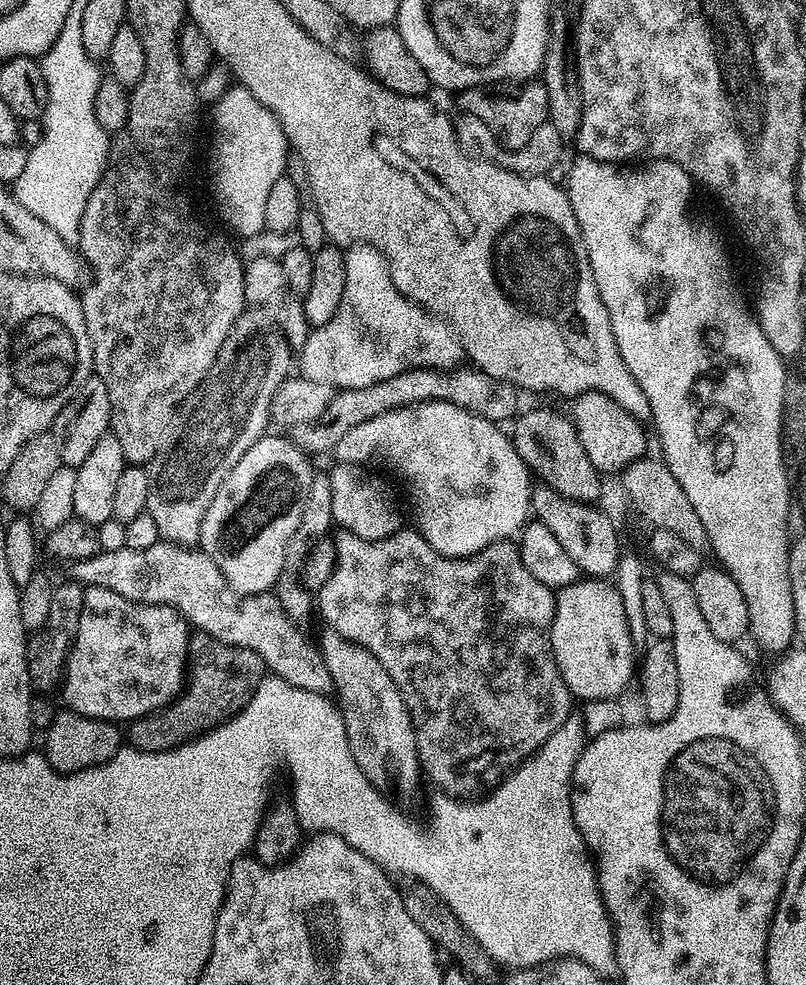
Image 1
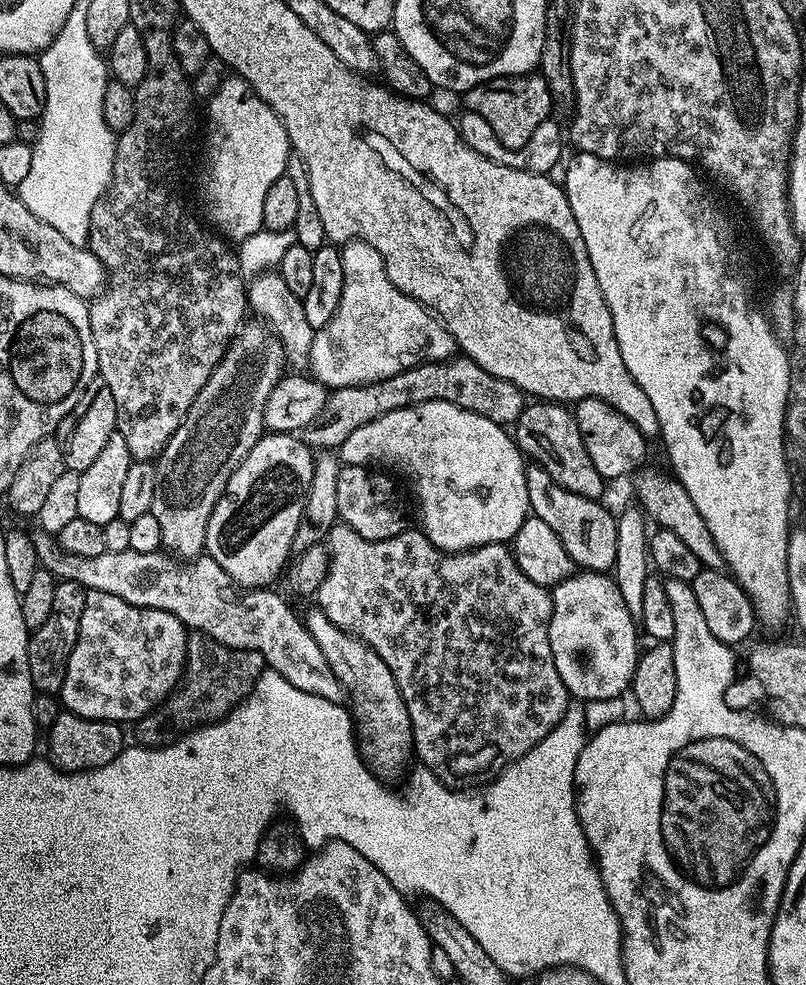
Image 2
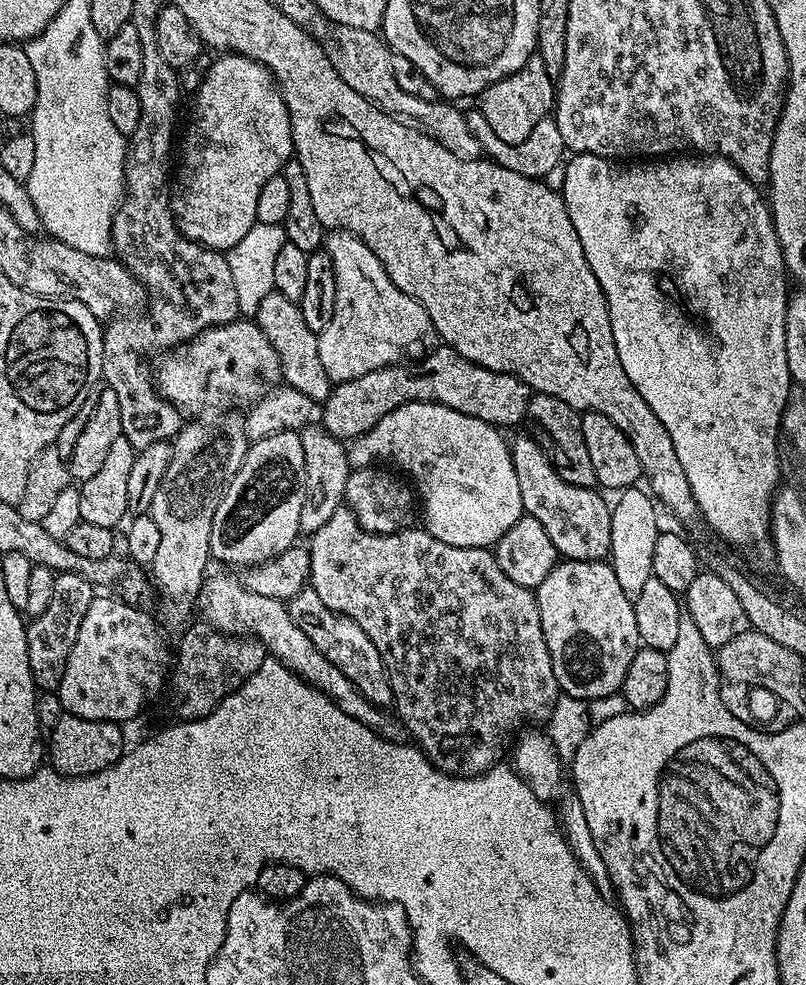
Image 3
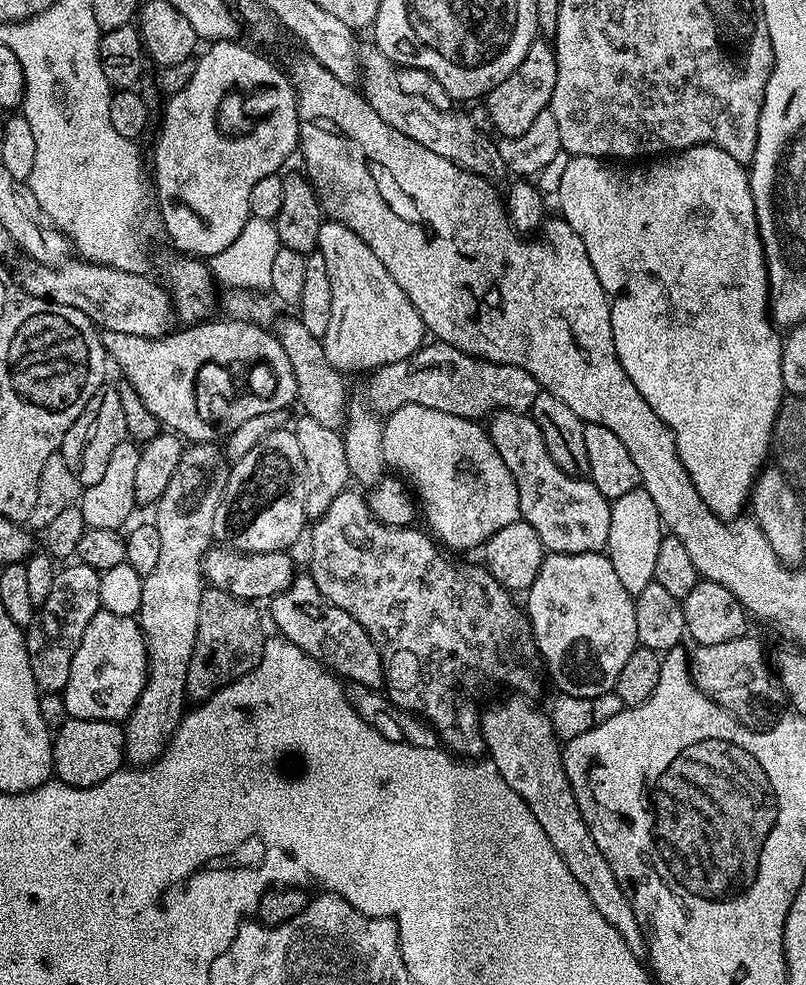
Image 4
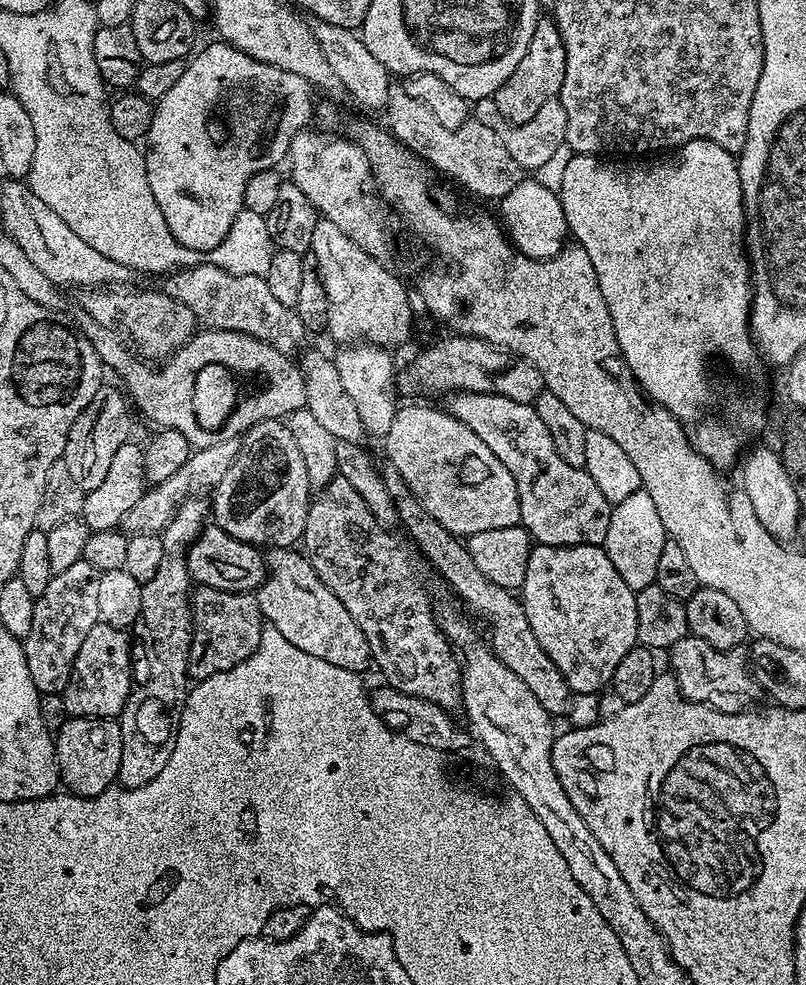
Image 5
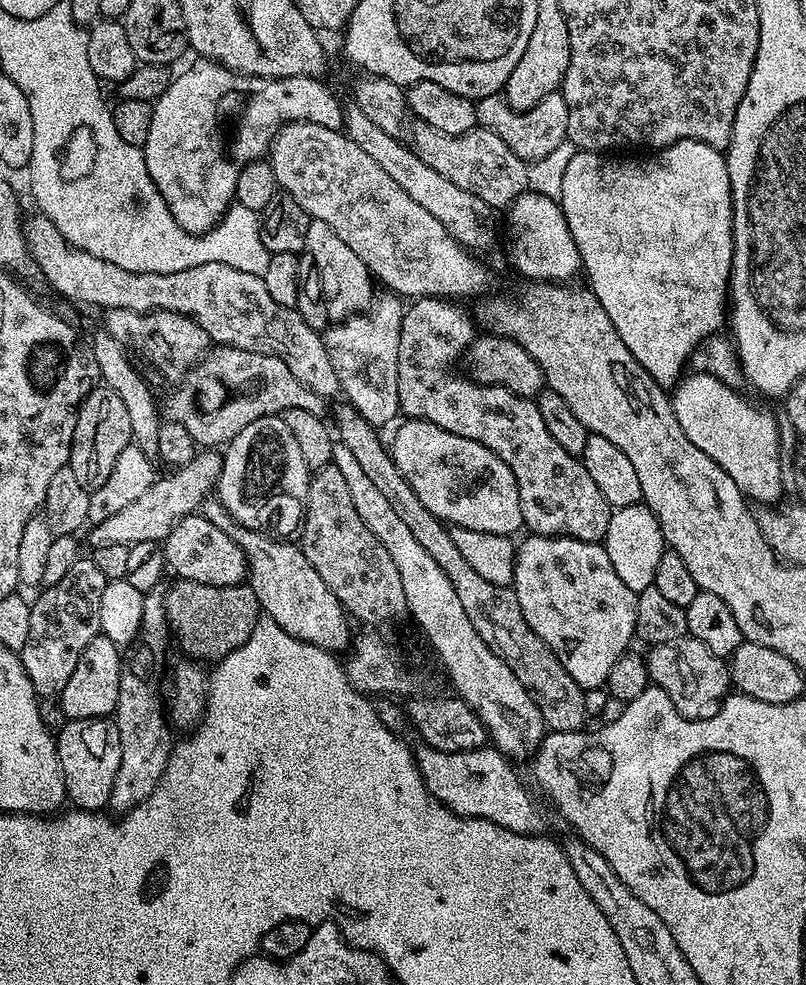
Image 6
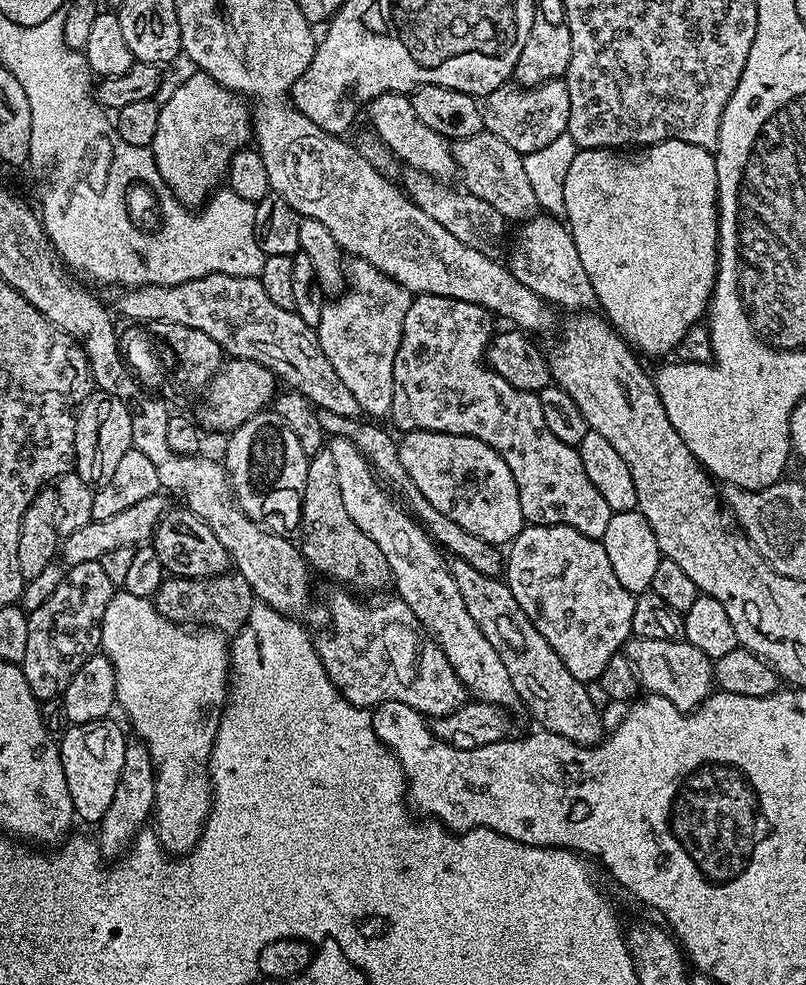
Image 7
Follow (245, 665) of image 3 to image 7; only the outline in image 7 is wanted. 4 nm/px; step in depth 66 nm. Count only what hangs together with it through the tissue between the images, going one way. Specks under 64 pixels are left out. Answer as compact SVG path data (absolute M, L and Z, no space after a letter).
M229 570L220 576L207 576L197 580L169 575L156 591L154 603L164 617L181 626L199 626L221 634L235 634L242 630L242 626L250 618L254 597L250 582L246 582L240 572Z

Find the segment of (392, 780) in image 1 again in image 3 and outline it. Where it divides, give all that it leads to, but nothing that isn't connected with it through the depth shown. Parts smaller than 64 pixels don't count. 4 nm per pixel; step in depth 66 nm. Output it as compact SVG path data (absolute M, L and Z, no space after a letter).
M310 586L302 589L293 600L287 601L287 605L290 618L294 620L298 630L302 630L302 634L306 634L306 638L310 638L310 642L314 642L314 646L318 646L318 650L322 650L322 654L326 654L326 658L334 662L334 666L338 666L338 670L342 670L346 678L350 678L350 682L354 682L354 686L364 697L381 706L393 703L392 687L388 681L388 671L382 662L382 654L378 654L374 642L366 638L366 630L362 630L358 622L330 610L330 606L326 606L326 602L322 602L322 598L318 598L318 594Z

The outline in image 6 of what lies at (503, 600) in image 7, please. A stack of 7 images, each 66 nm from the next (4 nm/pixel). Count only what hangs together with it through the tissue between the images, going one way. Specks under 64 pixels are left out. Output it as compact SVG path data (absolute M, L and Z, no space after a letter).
M340 402L337 408L335 405L334 418L335 414L334 432L339 443L344 444L346 450L354 454L354 458L358 458L358 466L362 466L366 478L370 478L370 482L374 482L374 486L386 497L390 506L394 506L398 518L402 518L404 532L414 542L421 543L426 554L430 554L430 558L434 558L434 562L442 566L442 574L450 578L450 586L454 586L454 591L466 610L466 618L470 618L474 630L478 630L478 635L482 637L482 642L486 642L486 646L490 646L490 650L494 650L494 654L498 654L498 658L502 658L502 662L506 662L510 670L514 670L514 678L518 678L518 682L526 686L530 698L534 698L534 706L542 710L545 725L553 732L581 731L585 727L584 719L590 716L590 710L584 705L585 689L580 688L578 682L570 678L570 674L566 674L566 666L558 662L554 650L550 650L550 646L546 646L546 642L542 642L542 638L538 638L538 634L530 630L522 614L522 606L518 606L515 591L511 587L486 581L466 562L465 556L451 538L449 525L430 514L426 506L422 506L418 494L414 494L402 470L398 470L385 441L384 444L380 441L380 436L376 433L379 431L370 422L366 422L362 414L358 414L353 404Z

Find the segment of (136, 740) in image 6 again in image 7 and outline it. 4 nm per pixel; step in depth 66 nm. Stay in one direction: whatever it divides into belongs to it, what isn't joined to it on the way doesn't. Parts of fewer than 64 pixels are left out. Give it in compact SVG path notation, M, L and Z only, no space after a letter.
M129 743L126 750L126 762L122 762L122 775L118 778L118 790L106 814L98 825L98 843L101 855L106 858L119 858L132 847L132 841L149 823L156 806L156 764L143 743Z

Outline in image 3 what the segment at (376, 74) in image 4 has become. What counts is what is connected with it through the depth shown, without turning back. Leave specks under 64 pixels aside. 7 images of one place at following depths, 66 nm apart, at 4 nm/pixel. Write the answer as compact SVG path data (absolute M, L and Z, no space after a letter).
M339 26L335 31L337 53L335 52L334 63L350 90L358 90L362 98L378 105L386 114L411 122L463 160L474 160L481 155L478 138L470 134L464 112L456 109L455 103L440 98L433 101L414 98L414 94L406 94L406 90L398 86L392 61L394 53L384 41L383 35L370 30L358 30L354 26Z

